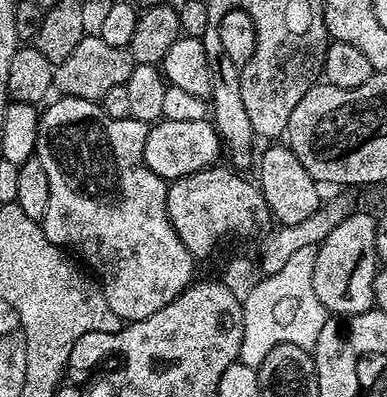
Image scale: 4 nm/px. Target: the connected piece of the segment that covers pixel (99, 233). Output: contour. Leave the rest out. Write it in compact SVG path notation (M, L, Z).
M63 95L55 99L57 101L53 100L47 106L49 109L45 108L40 114L34 154L46 170L46 179L50 179L50 203L46 203L42 222L46 239L71 251L95 274L110 311L114 311L121 322L146 319L162 311L166 303L173 301L194 281L193 255L186 251L182 239L178 239L166 211L168 185L144 162L149 126L133 117L110 119L103 104L95 101Z

